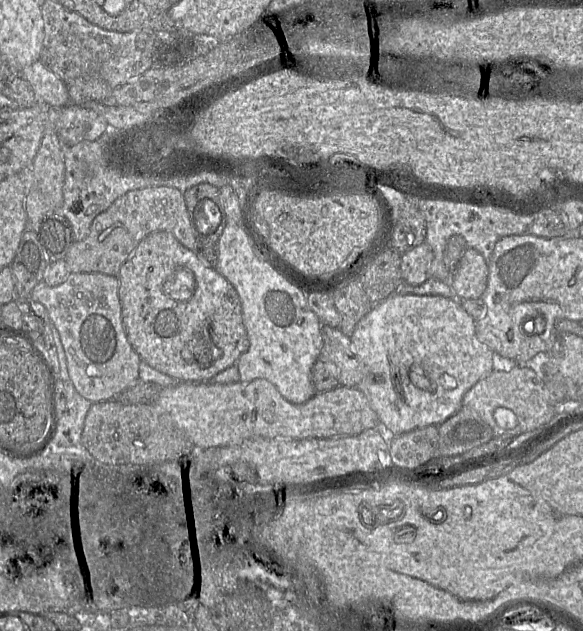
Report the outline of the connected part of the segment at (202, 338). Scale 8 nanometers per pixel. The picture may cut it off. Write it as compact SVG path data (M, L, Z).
M155 231L144 237L120 267L118 280L122 321L130 344L139 354L141 360L154 369L175 378L176 381L210 382L218 373L236 365L239 357L249 349L250 342L243 323L241 300L236 289L214 266L206 264L195 251L186 248L171 232Z

